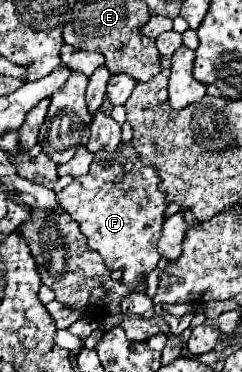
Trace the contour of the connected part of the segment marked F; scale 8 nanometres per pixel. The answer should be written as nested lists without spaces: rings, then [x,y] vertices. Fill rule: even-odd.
[[[122,143],[116,153],[98,151],[88,175],[76,177],[62,193],[58,203],[80,225],[88,245],[98,251],[108,269],[122,269],[122,283],[134,285],[158,265],[158,239],[164,223],[164,193],[158,189],[160,177],[154,167],[144,165],[134,147]]]

